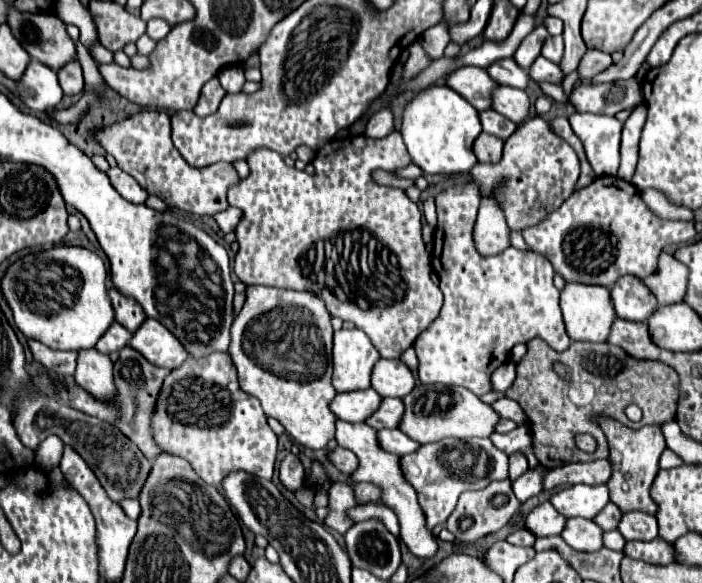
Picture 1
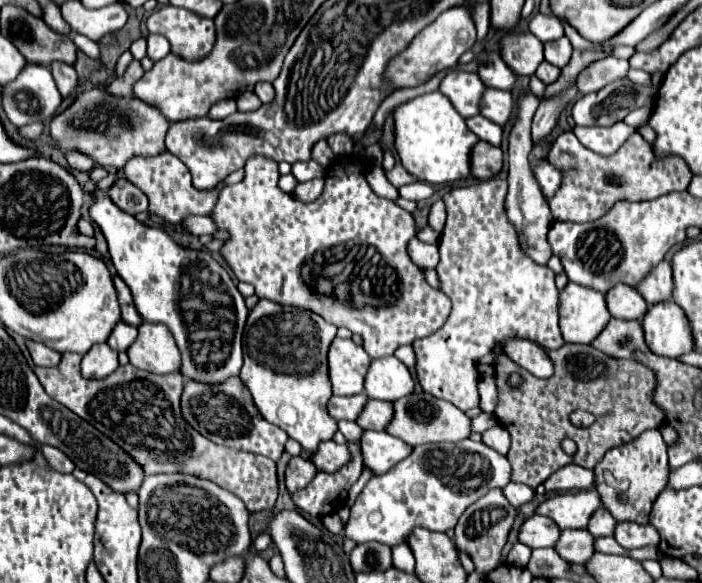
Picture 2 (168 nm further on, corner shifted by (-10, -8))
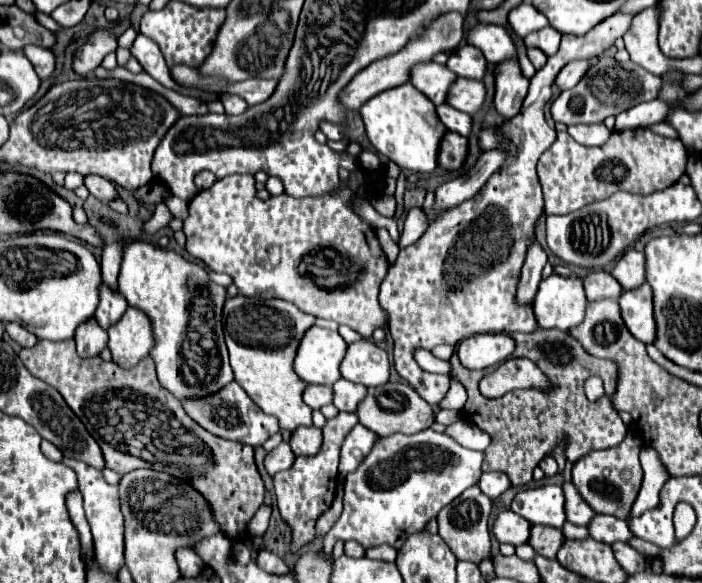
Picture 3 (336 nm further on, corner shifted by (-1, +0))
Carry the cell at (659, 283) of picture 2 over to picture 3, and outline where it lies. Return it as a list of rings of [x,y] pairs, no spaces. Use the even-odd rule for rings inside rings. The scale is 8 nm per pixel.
[[[630,248],[612,268],[612,276],[622,284],[624,290],[634,290],[646,282],[646,258],[642,252]]]

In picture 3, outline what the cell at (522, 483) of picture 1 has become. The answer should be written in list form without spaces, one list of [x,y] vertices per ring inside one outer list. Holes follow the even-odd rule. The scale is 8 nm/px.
[[[486,472],[482,474],[482,480],[478,480],[478,486],[482,488],[482,492],[490,498],[498,498],[500,494],[504,494],[512,484],[510,478],[504,472]]]

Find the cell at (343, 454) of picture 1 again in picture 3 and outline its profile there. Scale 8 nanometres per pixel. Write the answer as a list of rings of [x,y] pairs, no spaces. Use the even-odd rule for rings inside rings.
[[[302,426],[292,434],[290,446],[296,456],[316,456],[322,448],[322,430],[316,426]]]

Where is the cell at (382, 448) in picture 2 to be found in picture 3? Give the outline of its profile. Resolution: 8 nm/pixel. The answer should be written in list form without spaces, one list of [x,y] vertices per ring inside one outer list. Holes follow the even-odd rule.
[[[356,424],[344,440],[342,456],[340,456],[340,476],[346,476],[358,468],[358,464],[370,454],[374,444],[378,442],[378,434],[370,432],[366,426]]]

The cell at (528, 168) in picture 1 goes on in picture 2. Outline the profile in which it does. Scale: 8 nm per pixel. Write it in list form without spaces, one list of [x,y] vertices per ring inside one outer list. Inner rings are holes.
[[[543,158],[543,160],[539,160],[539,164],[535,168],[535,176],[537,176],[537,182],[541,186],[543,196],[551,198],[561,184],[561,174],[547,162],[547,158]]]

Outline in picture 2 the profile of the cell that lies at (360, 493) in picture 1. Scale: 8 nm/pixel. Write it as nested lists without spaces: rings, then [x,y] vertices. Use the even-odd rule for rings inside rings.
[[[473,440],[415,446],[405,460],[365,484],[351,506],[343,536],[357,544],[379,542],[393,548],[405,544],[415,528],[445,532],[455,528],[467,506],[485,496],[491,488],[503,488],[509,476],[509,460]]]

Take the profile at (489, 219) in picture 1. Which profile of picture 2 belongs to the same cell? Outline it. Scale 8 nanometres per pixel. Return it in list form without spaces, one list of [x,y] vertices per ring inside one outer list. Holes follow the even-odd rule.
[[[525,90],[519,100],[517,100],[517,118],[511,126],[511,132],[509,132],[509,194],[507,194],[507,202],[505,202],[505,212],[511,220],[511,224],[517,228],[519,236],[521,236],[521,244],[525,246],[525,252],[541,266],[547,266],[549,258],[551,258],[551,246],[549,246],[549,240],[547,240],[547,232],[551,228],[551,222],[553,222],[553,216],[551,216],[551,210],[539,190],[539,184],[537,180],[533,178],[531,170],[529,170],[529,152],[531,152],[531,120],[533,120],[533,114],[539,106],[539,98],[535,94],[531,94],[529,90]]]

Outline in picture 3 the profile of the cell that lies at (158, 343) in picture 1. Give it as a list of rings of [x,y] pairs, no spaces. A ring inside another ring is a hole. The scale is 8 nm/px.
[[[134,308],[126,310],[122,320],[108,330],[108,336],[112,358],[122,368],[134,368],[142,358],[150,356],[156,342],[152,320]]]

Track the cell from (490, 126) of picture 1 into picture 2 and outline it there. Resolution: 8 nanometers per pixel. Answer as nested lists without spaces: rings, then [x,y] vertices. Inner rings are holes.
[[[471,116],[465,120],[467,128],[471,132],[475,132],[475,136],[483,142],[489,142],[489,144],[495,144],[499,146],[501,144],[501,126],[491,122],[491,120],[485,120],[483,116]]]

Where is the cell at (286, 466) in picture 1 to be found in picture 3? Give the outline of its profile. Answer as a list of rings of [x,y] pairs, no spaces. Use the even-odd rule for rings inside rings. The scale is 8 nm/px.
[[[282,442],[278,448],[274,448],[272,452],[268,452],[268,456],[264,460],[264,466],[266,466],[268,474],[274,476],[276,472],[292,468],[294,460],[296,460],[296,454],[292,452],[292,448],[286,442]]]

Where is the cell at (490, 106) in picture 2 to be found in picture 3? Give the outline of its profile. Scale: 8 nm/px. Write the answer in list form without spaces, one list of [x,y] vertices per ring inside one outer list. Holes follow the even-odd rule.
[[[458,78],[454,82],[454,88],[450,90],[448,104],[466,114],[476,114],[482,108],[484,100],[486,100],[486,88],[482,82]]]

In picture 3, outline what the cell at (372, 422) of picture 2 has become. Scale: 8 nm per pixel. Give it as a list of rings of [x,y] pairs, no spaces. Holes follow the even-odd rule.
[[[338,380],[334,388],[334,406],[340,412],[356,412],[358,404],[366,398],[366,388],[362,384],[354,384],[348,380]]]

